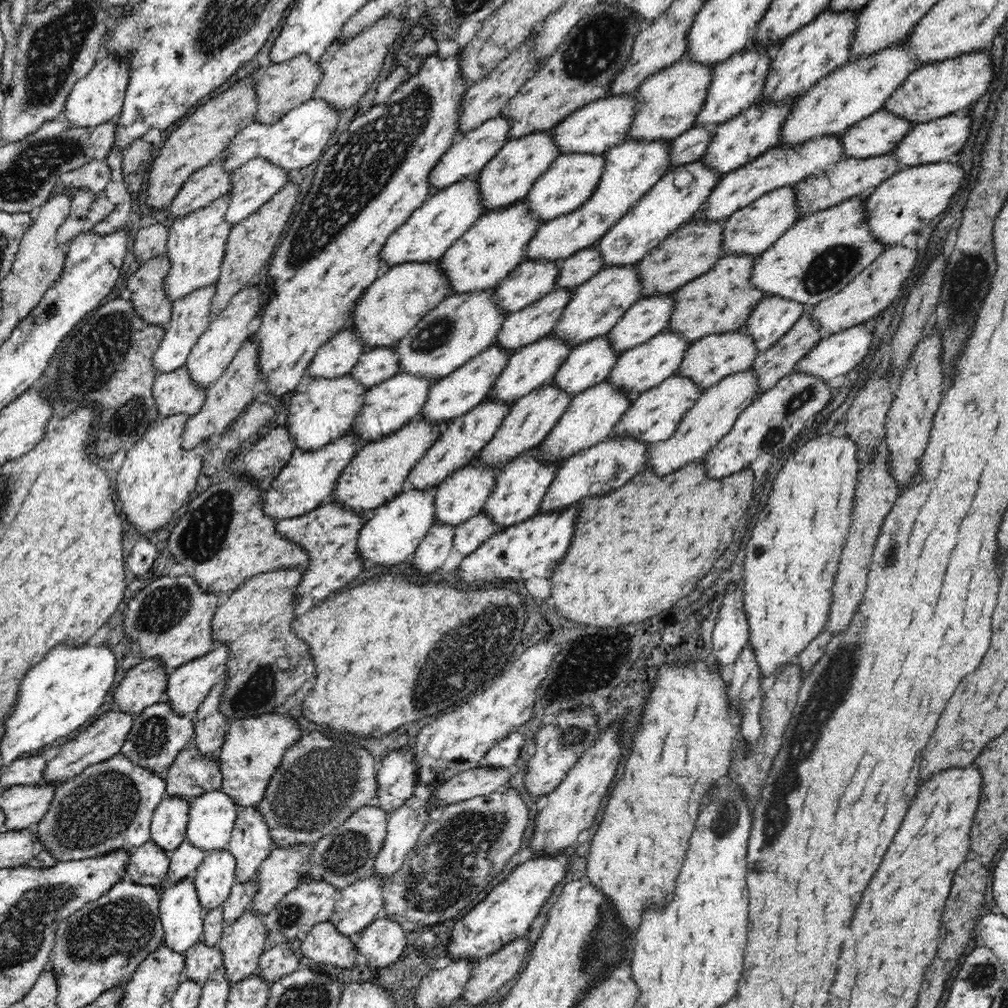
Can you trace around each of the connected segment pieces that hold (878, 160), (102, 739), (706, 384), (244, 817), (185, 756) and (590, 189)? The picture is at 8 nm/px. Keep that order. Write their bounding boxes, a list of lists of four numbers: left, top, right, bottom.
[[794,152,901,216],[44,710,135,781],[677,330,759,390],[228,805,277,882],[164,742,222,798],[525,153,606,222]]

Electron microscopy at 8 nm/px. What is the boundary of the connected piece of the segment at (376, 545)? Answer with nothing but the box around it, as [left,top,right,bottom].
[358,488,436,566]

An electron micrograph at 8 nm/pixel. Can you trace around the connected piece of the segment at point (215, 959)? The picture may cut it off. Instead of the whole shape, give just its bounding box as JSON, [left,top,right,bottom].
[183,940,224,985]

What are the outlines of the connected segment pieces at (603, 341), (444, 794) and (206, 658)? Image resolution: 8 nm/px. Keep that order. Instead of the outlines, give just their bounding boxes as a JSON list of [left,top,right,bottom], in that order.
[[554,333,622,396],[436,766,513,809],[165,643,230,718]]

